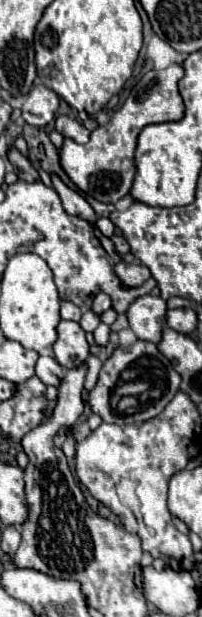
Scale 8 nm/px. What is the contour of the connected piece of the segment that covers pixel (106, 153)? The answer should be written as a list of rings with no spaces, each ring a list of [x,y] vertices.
[[[172,64],[166,70],[146,72],[130,92],[124,106],[118,112],[114,112],[112,120],[106,126],[96,128],[86,144],[80,146],[74,140],[64,138],[64,144],[58,150],[60,166],[84,194],[96,198],[98,202],[116,204],[120,198],[124,198],[130,192],[136,174],[134,150],[140,130],[148,124],[180,120],[184,116],[184,104],[178,92],[178,80],[182,76],[184,70],[180,64]]]

